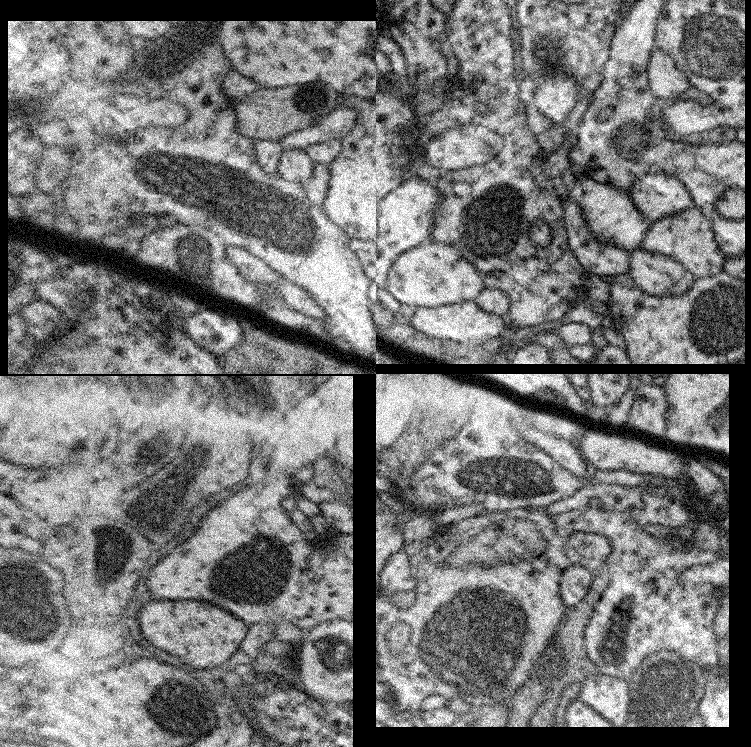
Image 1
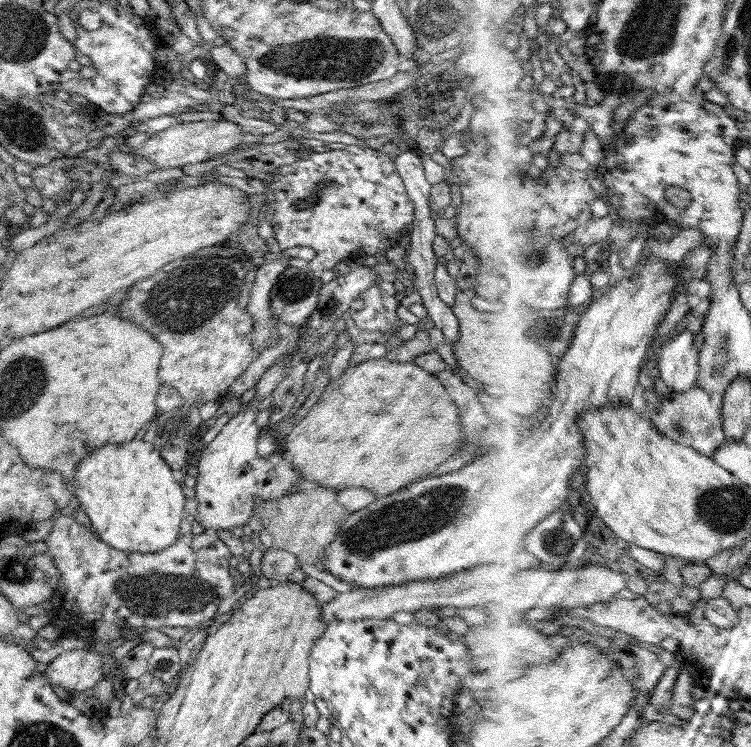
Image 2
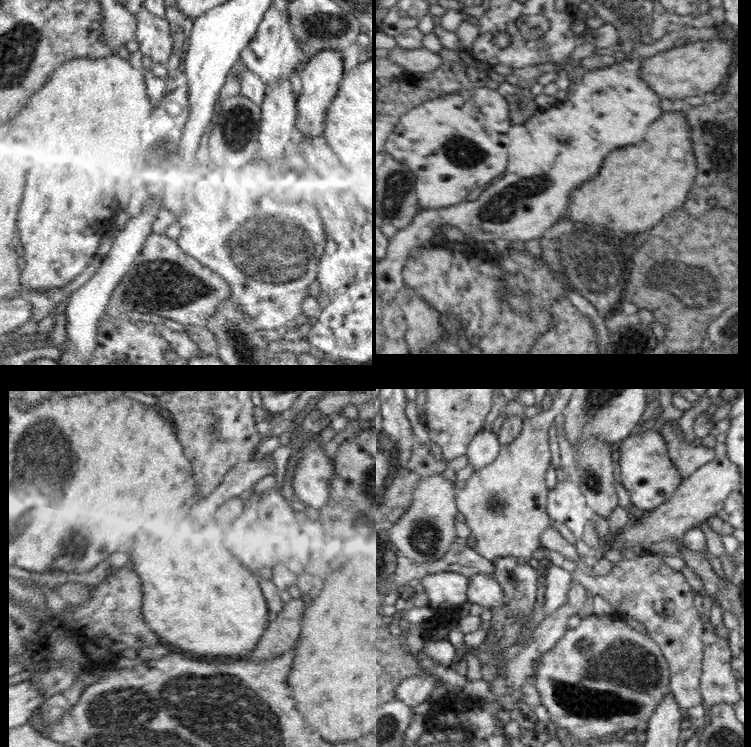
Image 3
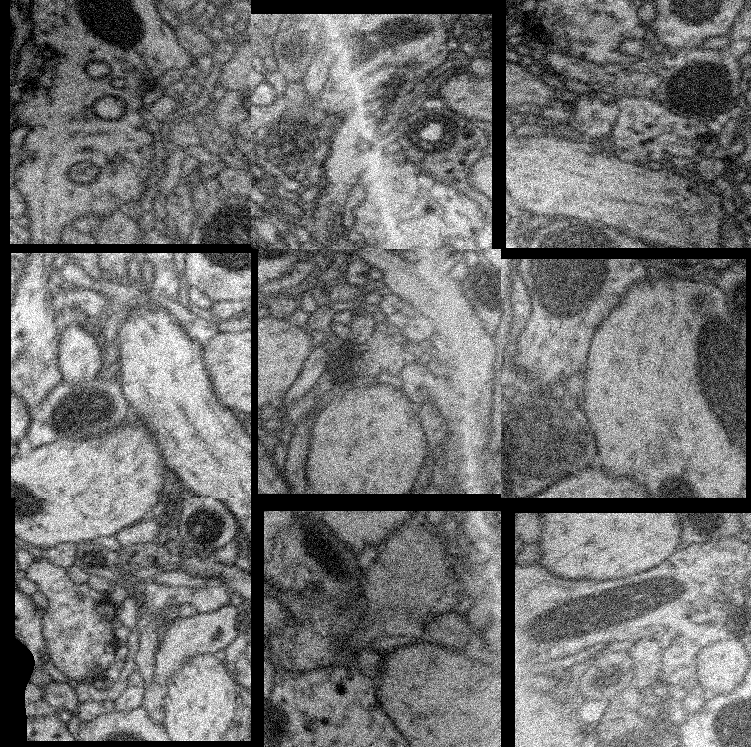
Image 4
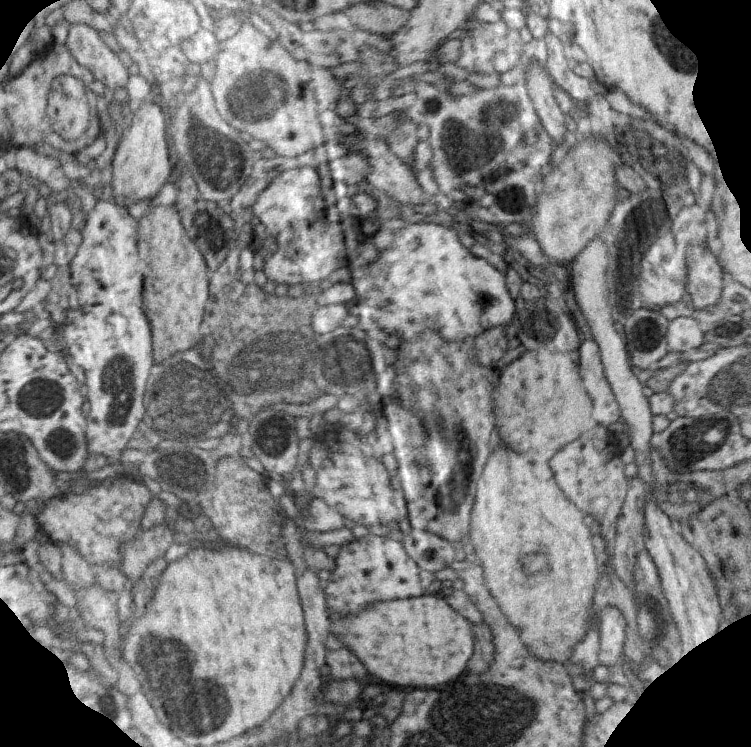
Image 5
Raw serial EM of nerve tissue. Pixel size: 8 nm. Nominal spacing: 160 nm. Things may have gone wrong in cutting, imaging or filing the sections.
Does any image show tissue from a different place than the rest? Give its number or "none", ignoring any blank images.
1

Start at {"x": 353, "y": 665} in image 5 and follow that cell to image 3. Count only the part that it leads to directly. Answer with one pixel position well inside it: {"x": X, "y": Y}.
{"x": 57, "y": 649}

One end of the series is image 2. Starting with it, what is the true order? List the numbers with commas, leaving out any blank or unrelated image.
2, 4, 3, 5

